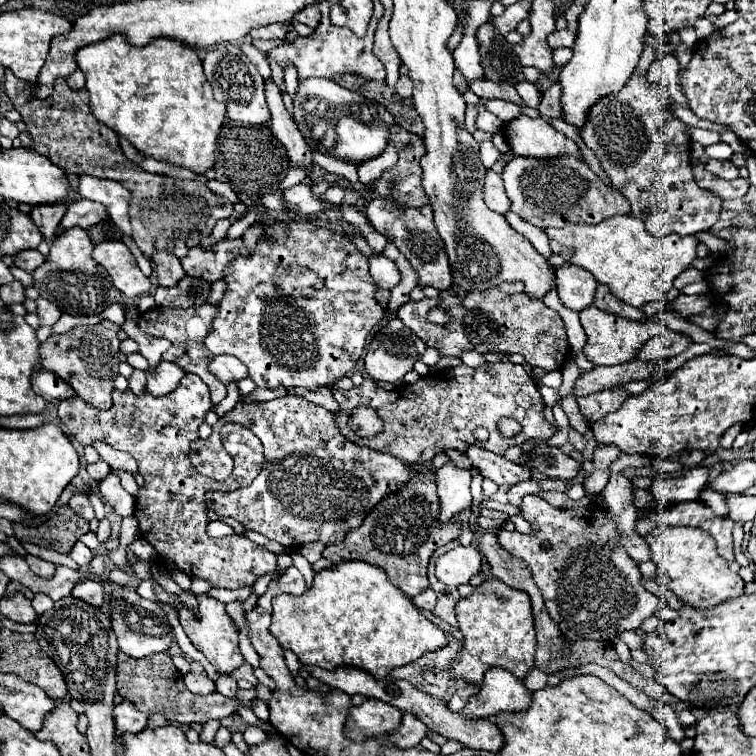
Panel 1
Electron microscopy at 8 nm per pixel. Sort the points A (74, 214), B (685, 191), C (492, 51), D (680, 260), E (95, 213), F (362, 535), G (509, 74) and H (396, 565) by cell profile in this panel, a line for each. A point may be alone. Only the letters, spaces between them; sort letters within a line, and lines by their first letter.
A E
B
C G
D
F H

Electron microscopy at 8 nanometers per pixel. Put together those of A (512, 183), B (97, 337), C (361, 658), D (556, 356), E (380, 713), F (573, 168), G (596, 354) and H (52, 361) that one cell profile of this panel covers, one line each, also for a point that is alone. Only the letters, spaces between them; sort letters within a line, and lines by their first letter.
A F
B H
C
D
E
G

